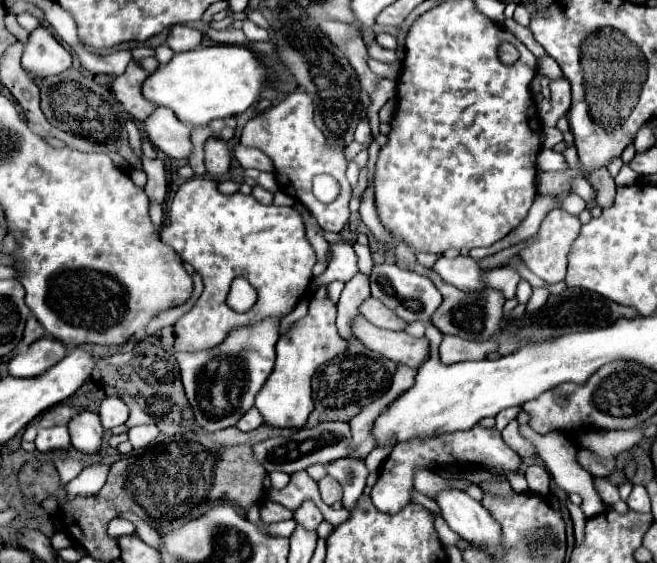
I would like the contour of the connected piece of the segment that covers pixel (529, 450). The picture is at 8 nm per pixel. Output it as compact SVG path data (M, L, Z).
M511 420L509 426L503 430L503 440L507 442L507 446L511 446L519 456L529 458L529 456L537 456L537 448L519 432L519 420Z

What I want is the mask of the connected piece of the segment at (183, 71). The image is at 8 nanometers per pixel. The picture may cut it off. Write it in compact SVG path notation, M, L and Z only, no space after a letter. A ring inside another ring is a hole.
M199 46L203 50L179 52L169 64L159 66L149 74L141 86L141 94L155 106L167 106L181 122L193 126L205 126L211 120L235 116L255 104L259 92L269 80L267 68L255 58L255 54L243 46Z

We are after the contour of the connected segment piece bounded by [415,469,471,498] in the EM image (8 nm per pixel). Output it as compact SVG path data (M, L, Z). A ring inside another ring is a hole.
M419 469L419 472L415 474L415 490L430 498L434 498L445 488L456 488L466 491L469 484L471 483L467 480L446 480L437 473L427 469Z

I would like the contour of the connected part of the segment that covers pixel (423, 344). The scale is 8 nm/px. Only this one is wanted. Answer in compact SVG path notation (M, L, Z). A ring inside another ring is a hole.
M363 316L355 320L353 332L367 348L383 354L385 358L391 358L395 364L409 364L419 368L429 356L429 340L425 336L415 338L407 332L391 332L385 328L377 328L371 326Z

